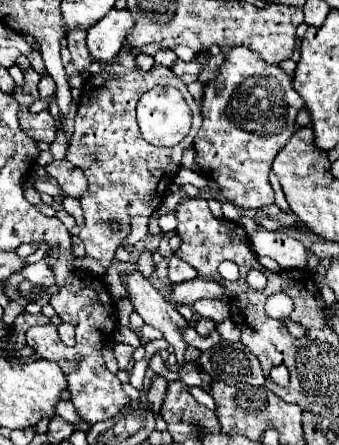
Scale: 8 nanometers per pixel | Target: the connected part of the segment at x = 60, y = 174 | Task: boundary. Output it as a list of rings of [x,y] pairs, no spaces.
[[[65,159],[63,161],[51,161],[49,165],[45,165],[45,171],[51,177],[55,177],[57,183],[61,185],[61,195],[53,197],[55,203],[61,203],[65,197],[79,199],[87,189],[87,179],[85,179],[83,171]]]

